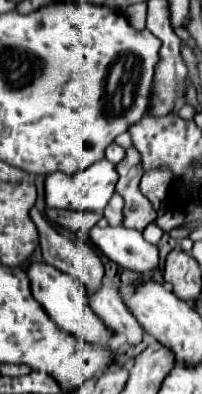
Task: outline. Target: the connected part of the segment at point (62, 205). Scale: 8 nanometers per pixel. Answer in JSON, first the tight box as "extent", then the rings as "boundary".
{"extent":[46,159,118,213],"boundary":[[[102,159],[74,175],[66,173],[50,173],[46,175],[46,207],[54,209],[80,209],[80,211],[92,211],[92,213],[102,213],[104,207],[108,205],[110,197],[114,195],[114,187],[118,181],[118,173],[114,169],[114,163]]]}

